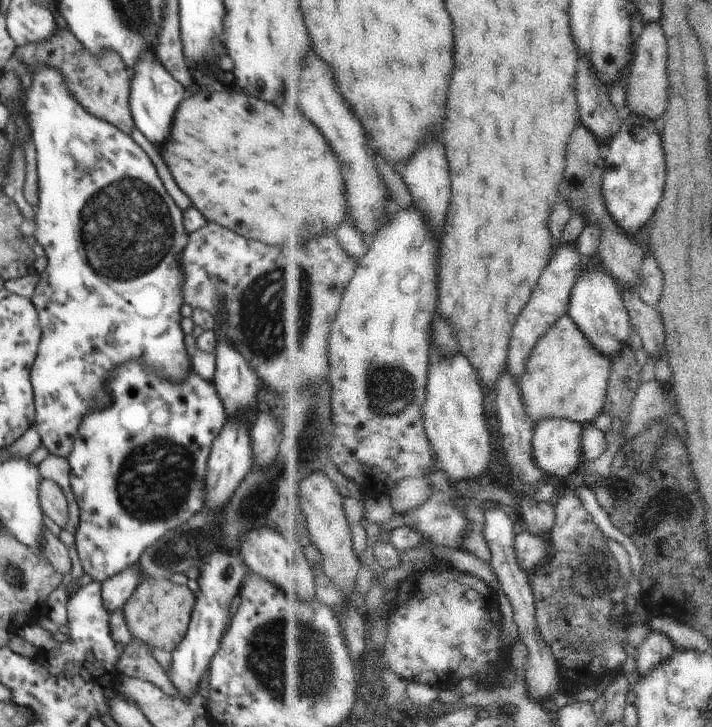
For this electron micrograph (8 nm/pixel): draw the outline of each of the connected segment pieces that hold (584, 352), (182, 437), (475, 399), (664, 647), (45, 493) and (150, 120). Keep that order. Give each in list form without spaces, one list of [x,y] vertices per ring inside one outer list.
[[[572,315],[565,316],[546,333],[530,356],[528,370],[520,380],[522,398],[534,424],[549,418],[565,418],[593,424],[605,412],[615,362],[602,354],[578,326]]]
[[[128,360],[110,372],[106,390],[112,398],[110,406],[82,418],[74,448],[67,458],[70,486],[80,516],[74,532],[76,550],[84,573],[100,584],[135,566],[149,544],[202,511],[207,462],[213,442],[228,419],[213,381],[202,380],[194,369],[186,380],[170,382],[158,372],[148,370],[140,360]]]
[[[464,353],[454,358],[432,361],[429,382],[429,395],[425,406],[427,431],[432,439],[433,450],[437,458],[437,468],[446,470],[453,483],[472,481],[478,476],[487,480],[488,468],[492,462],[492,438],[489,420],[486,420],[486,395],[488,391],[484,385],[481,372],[474,366],[473,361]]]
[[[653,631],[641,647],[638,648],[638,672],[640,678],[646,678],[652,674],[656,668],[660,668],[670,658],[676,656],[677,648],[674,646],[674,640],[668,634]]]
[[[43,479],[39,485],[42,512],[63,528],[68,524],[68,501],[63,490],[52,480]]]
[[[142,52],[136,66],[130,71],[132,78],[130,80],[129,104],[134,124],[155,147],[162,146],[170,136],[168,132],[172,128],[174,112],[188,92],[180,82],[172,78],[172,74],[166,68],[160,66],[158,60],[154,60],[146,52]]]

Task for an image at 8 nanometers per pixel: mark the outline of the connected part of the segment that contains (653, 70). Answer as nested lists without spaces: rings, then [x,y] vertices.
[[[654,22],[646,28],[636,46],[636,56],[633,56],[632,76],[628,84],[628,107],[625,113],[629,116],[648,116],[652,120],[664,118],[670,102],[670,76],[668,76],[669,42],[661,22]]]

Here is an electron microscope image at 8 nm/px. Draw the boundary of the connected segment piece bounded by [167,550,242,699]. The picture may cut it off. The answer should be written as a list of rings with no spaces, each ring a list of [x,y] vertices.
[[[214,550],[214,554],[211,551],[210,556],[204,560],[202,574],[197,579],[200,596],[196,595],[195,606],[190,613],[192,616],[190,628],[182,644],[172,652],[172,662],[167,672],[167,678],[182,699],[190,699],[195,695],[199,683],[209,670],[210,662],[220,646],[220,638],[224,636],[230,616],[230,602],[238,594],[240,580],[242,580],[242,566],[238,554],[226,554]]]

